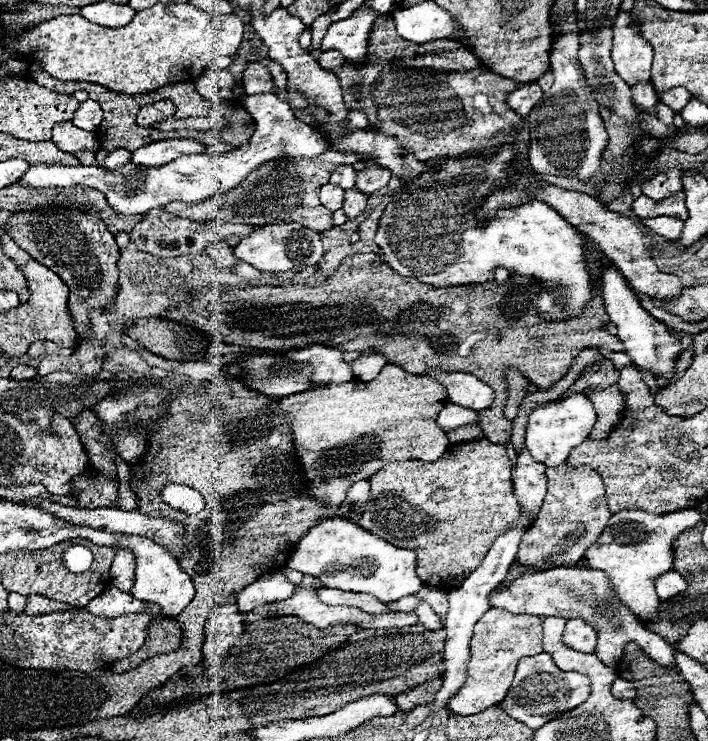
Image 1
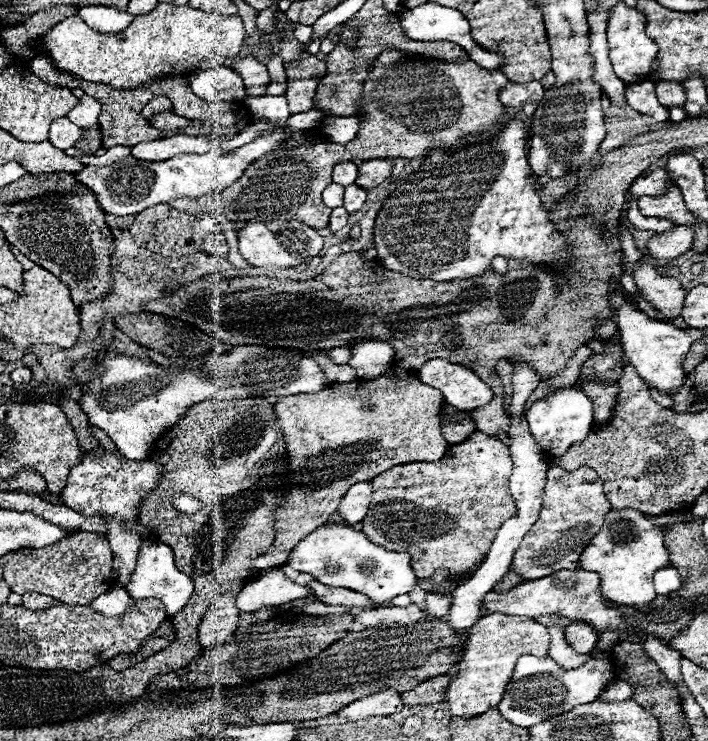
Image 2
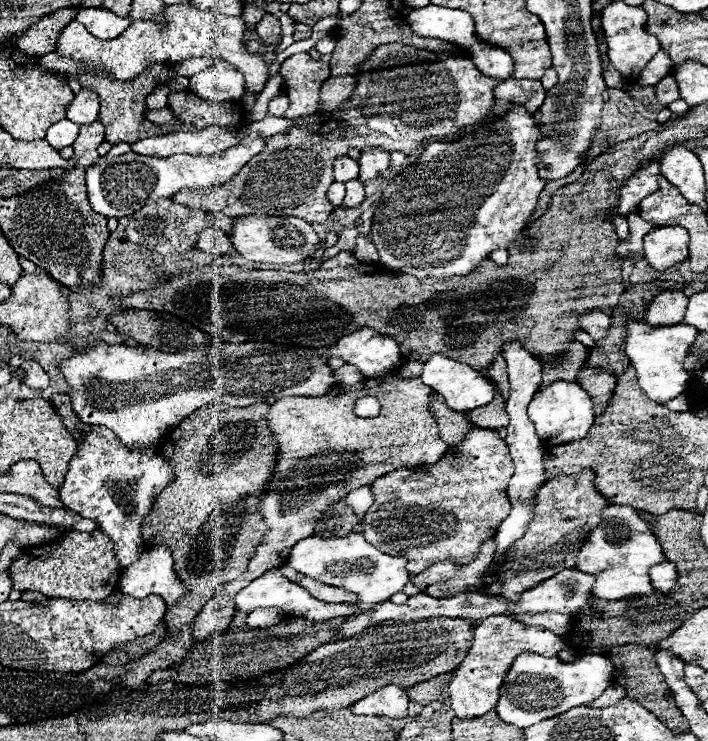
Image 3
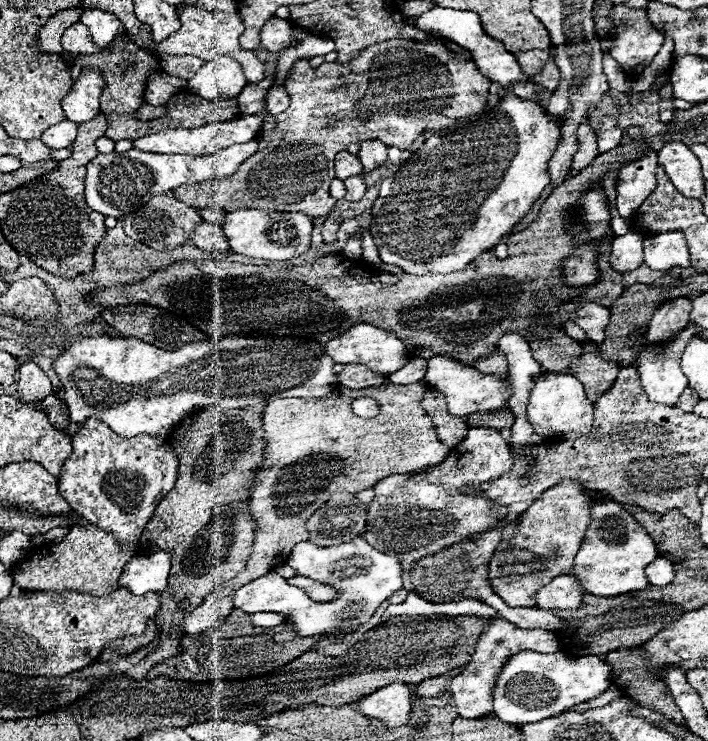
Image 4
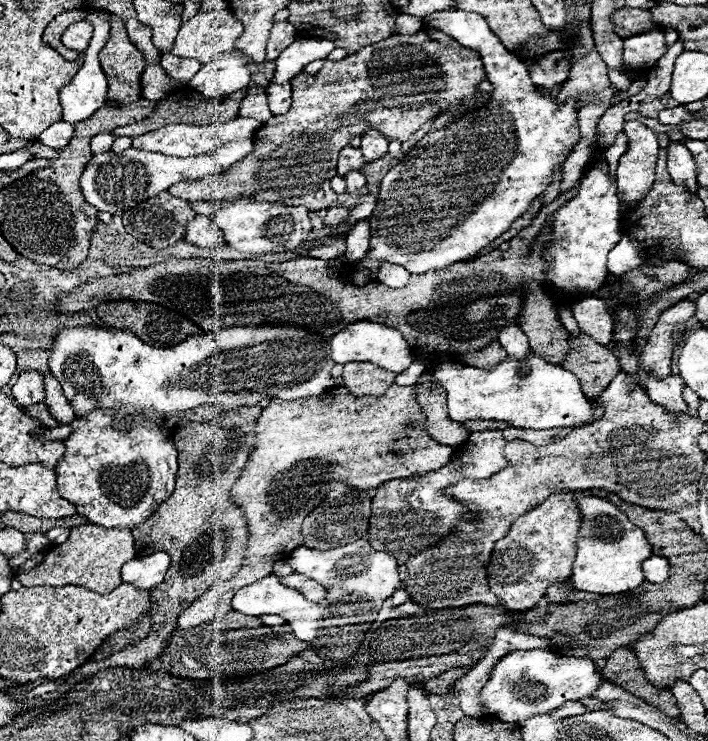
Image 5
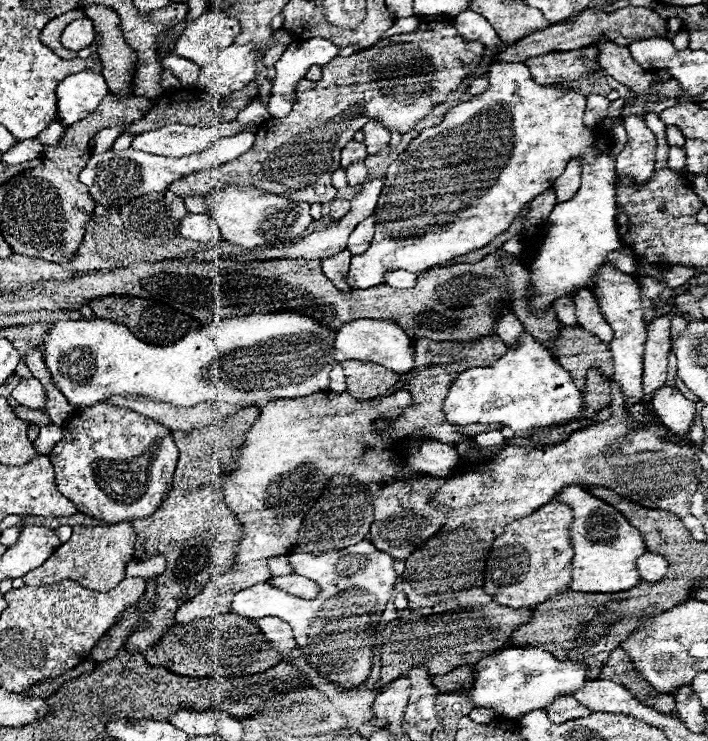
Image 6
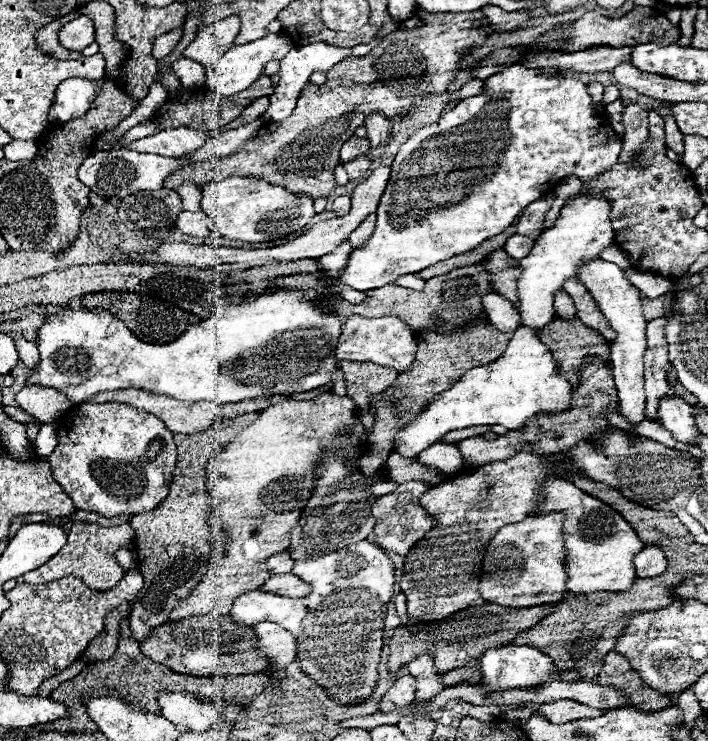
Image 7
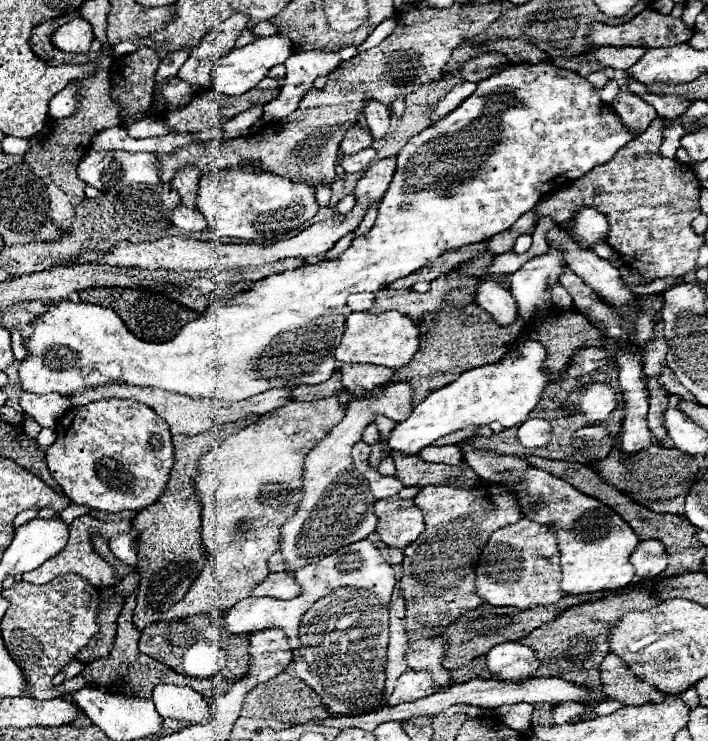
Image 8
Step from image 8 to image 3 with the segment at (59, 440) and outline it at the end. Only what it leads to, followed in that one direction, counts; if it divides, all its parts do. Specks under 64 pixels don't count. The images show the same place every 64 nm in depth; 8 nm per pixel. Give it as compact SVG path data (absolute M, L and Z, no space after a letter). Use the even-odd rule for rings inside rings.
M92 424L76 444L76 454L68 464L68 472L60 486L60 500L70 510L84 514L84 518L92 518L98 524L98 530L112 538L122 568L128 568L144 552L140 536L142 522L150 514L152 502L156 502L160 490L164 490L172 478L172 464L158 454L158 444L128 448L112 430Z

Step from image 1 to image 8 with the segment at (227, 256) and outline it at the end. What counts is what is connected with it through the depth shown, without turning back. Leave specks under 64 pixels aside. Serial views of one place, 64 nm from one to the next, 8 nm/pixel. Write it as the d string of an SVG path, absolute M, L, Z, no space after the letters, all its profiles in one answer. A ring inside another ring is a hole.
M184 204L172 210L172 224L182 230L196 230L196 232L204 232L208 228L208 222L204 220L204 216L196 208L188 208Z

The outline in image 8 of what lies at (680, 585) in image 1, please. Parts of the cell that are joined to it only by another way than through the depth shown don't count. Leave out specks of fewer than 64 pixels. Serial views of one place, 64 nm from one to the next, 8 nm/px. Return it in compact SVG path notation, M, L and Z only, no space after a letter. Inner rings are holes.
M640 540L636 546L636 552L630 554L630 562L636 568L636 574L640 578L656 578L666 570L668 558L666 548L660 540Z

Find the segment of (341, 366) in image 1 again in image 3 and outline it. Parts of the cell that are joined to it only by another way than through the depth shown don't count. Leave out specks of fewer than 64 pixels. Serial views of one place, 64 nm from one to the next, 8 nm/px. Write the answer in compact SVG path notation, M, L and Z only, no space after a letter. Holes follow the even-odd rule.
M344 364L340 370L334 370L334 378L338 384L346 384L346 386L352 386L352 384L360 384L364 380L368 380L364 374L360 374L356 370L356 366L352 364Z

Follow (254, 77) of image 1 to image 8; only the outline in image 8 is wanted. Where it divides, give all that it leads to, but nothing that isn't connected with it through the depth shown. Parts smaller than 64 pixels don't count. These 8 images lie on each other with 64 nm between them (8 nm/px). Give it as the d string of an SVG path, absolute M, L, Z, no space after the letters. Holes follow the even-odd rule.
M232 14L228 20L214 26L202 38L202 42L190 52L190 56L198 58L198 60L222 58L224 54L228 54L234 48L234 42L238 40L238 36L248 28L248 22L250 22L250 18L246 14ZM76 18L76 20L60 26L52 34L52 44L58 50L70 52L70 54L84 54L84 52L88 52L92 40L94 40L92 26L86 20L82 20L82 18Z

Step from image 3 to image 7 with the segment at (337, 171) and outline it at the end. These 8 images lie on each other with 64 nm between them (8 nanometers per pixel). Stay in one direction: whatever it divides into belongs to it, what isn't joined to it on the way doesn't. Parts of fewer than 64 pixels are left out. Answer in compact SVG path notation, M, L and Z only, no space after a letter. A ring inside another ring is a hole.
M352 136L348 138L348 142L344 142L342 150L340 150L340 158L346 162L346 160L352 160L354 156L360 156L364 152L368 152L370 146L368 146L368 138L358 138L358 136Z

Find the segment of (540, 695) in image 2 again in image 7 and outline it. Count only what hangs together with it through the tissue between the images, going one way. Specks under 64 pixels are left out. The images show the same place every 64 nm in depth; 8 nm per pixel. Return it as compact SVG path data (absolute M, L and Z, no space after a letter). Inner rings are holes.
M506 644L500 648L490 648L482 658L482 686L488 686L492 690L500 690L500 688L534 688L550 678L562 678L564 682L578 682L576 672L560 672L554 668L552 660L542 654L536 648L530 646L514 646L514 644Z

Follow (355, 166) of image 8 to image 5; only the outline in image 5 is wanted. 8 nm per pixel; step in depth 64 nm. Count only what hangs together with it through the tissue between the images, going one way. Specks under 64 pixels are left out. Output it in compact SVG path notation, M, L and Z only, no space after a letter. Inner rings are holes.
M352 170L346 176L346 184L348 184L348 192L350 194L362 194L364 186L366 186L366 176L362 170Z

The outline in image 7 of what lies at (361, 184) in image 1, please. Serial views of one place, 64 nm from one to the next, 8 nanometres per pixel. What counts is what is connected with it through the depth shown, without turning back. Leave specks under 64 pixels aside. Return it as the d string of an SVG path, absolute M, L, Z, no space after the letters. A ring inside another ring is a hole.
M374 112L366 118L366 128L368 128L368 140L370 140L370 148L378 148L382 142L388 140L390 136L390 128L392 128L392 122L380 114L380 112Z

